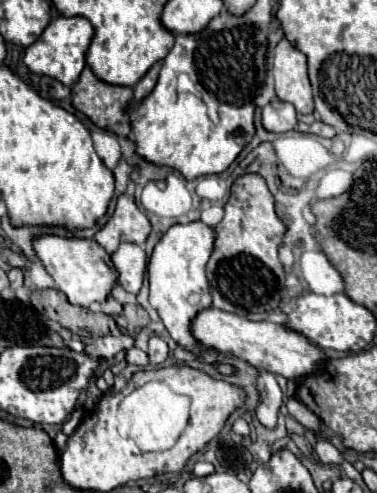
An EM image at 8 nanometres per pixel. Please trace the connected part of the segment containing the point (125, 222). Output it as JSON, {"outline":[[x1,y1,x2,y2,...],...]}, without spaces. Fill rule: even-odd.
{"outline":[[119,196,115,216,95,234,95,240,107,250,107,254,113,254,121,242,135,242,145,244,147,236,151,232,151,222,147,216,137,208,133,196]]}

